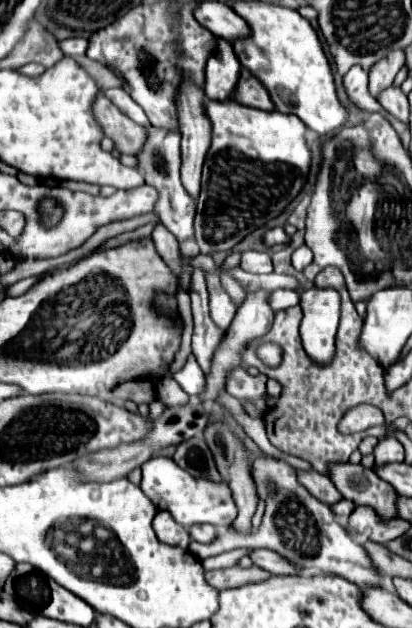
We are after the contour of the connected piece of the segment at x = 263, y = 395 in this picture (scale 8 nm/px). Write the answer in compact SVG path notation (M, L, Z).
M233 367L225 377L225 389L243 401L243 399L264 399L269 408L277 405L278 399L269 397L266 392L267 376L259 373L251 377L243 367Z

